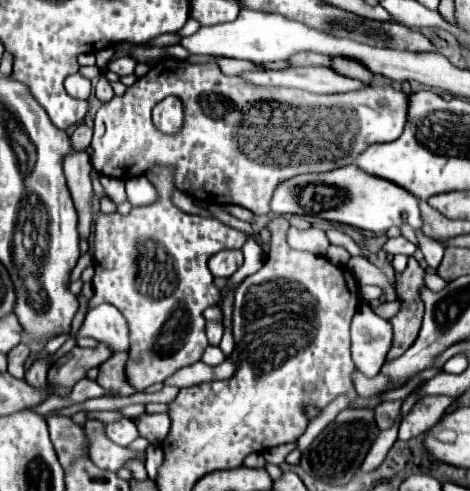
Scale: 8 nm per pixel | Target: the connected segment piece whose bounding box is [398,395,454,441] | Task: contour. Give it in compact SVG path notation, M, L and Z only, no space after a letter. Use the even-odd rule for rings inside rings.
M432 395L432 397L420 399L414 405L414 409L402 419L398 439L408 441L412 437L422 435L430 427L434 427L436 421L444 415L444 411L452 405L452 401L454 399L452 397L446 397L446 395Z

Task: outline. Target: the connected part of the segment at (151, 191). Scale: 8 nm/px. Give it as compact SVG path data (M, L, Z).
M144 175L132 177L126 181L126 195L132 207L144 207L144 205L152 205L154 201L158 201L158 191Z

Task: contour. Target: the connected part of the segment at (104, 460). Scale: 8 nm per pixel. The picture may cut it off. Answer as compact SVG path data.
M88 421L86 433L90 435L90 459L100 467L108 471L118 471L130 461L144 461L144 451L132 451L128 447L118 447L104 435L104 423L100 421Z

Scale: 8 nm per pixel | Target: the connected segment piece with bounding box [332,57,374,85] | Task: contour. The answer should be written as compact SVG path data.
M332 57L332 69L344 77L350 79L358 79L364 85L370 85L374 73L370 73L370 69L366 69L364 65L358 65L358 61L350 61L350 57Z

